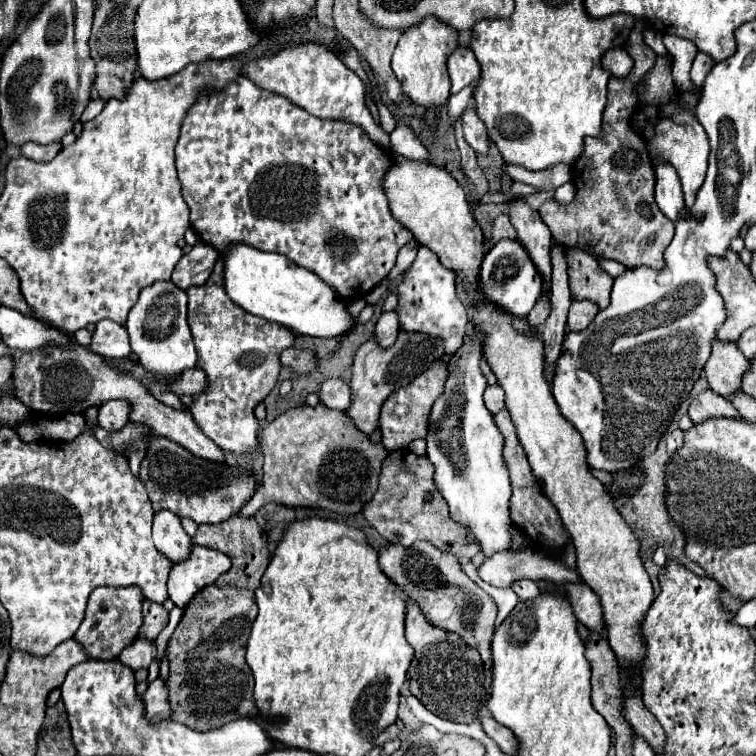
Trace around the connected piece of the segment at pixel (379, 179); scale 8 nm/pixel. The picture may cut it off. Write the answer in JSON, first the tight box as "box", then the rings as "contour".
{"box":[175,76,413,300],"contour":[[[239,76],[235,82],[231,82],[225,90],[203,94],[197,100],[197,104],[189,110],[187,118],[183,120],[181,138],[177,142],[175,154],[177,154],[177,160],[175,160],[177,162],[177,172],[179,172],[181,186],[183,186],[183,198],[189,206],[189,210],[191,210],[191,228],[199,234],[199,238],[205,244],[213,246],[219,254],[227,252],[229,244],[233,246],[233,244],[239,244],[239,242],[247,244],[247,246],[253,246],[253,248],[259,248],[263,252],[283,254],[291,262],[295,262],[297,266],[303,266],[303,268],[315,272],[321,280],[325,280],[327,284],[337,288],[339,296],[345,298],[345,300],[365,298],[369,294],[369,290],[373,290],[383,278],[387,278],[387,274],[395,266],[397,252],[407,242],[413,240],[413,234],[401,222],[397,222],[391,212],[387,212],[387,196],[385,196],[385,190],[381,188],[381,184],[383,184],[383,178],[389,172],[389,164],[391,164],[389,150],[375,144],[363,128],[359,128],[355,124],[327,122],[327,120],[315,118],[309,112],[305,112],[303,108],[291,104],[287,98],[257,88],[253,82],[249,82],[243,76]]]}

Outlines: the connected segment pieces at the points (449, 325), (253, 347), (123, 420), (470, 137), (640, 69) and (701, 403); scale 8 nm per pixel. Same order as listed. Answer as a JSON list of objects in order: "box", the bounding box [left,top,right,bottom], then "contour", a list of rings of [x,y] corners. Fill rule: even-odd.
[{"box":[397,246,469,354],"contour":[[[421,246],[417,252],[415,262],[411,268],[405,272],[403,282],[397,288],[399,294],[399,324],[407,332],[425,332],[429,336],[439,336],[445,342],[445,352],[453,354],[459,350],[465,328],[469,324],[469,314],[467,308],[463,308],[463,302],[457,298],[455,290],[455,274],[449,272],[441,262],[435,252],[429,248]]]},{"box":[187,260,295,454],"contour":[[[217,260],[209,280],[203,286],[191,286],[187,288],[187,294],[189,294],[189,328],[191,328],[195,350],[197,350],[197,366],[205,370],[211,382],[209,392],[195,396],[191,404],[191,414],[197,420],[199,428],[203,428],[205,436],[209,436],[219,448],[237,452],[237,454],[247,454],[253,450],[257,442],[257,428],[259,428],[259,422],[253,416],[253,408],[259,402],[263,402],[265,396],[273,390],[281,370],[279,356],[283,350],[293,346],[295,334],[289,328],[281,328],[279,324],[269,324],[267,320],[261,320],[259,316],[249,316],[249,312],[233,304],[233,300],[225,292],[223,260]]]},{"box":[99,400,131,430],"contour":[[[109,400],[99,408],[99,426],[105,430],[121,430],[129,422],[131,404],[127,400]]]},{"box":[463,110,489,154],"contour":[[[465,110],[463,114],[463,132],[465,132],[465,140],[467,144],[477,152],[477,154],[485,154],[489,150],[489,134],[485,124],[477,118],[475,110]]]},{"box":[539,20,675,270],"contour":[[[635,20],[635,28],[629,34],[627,52],[635,62],[633,70],[629,72],[629,76],[625,76],[625,80],[623,78],[611,78],[609,80],[607,108],[603,112],[601,136],[599,138],[585,138],[585,150],[583,150],[581,158],[573,164],[573,180],[571,182],[577,188],[577,194],[575,194],[573,202],[561,204],[555,198],[551,198],[551,200],[543,202],[543,206],[539,208],[539,214],[541,214],[543,222],[549,226],[555,242],[561,242],[567,250],[579,248],[587,254],[595,254],[599,258],[615,260],[615,262],[619,262],[627,268],[649,266],[649,268],[659,270],[661,264],[663,264],[663,252],[669,246],[669,242],[673,240],[675,224],[661,214],[661,210],[655,202],[653,162],[649,158],[649,150],[645,148],[645,140],[641,140],[641,136],[631,126],[631,118],[635,114],[633,88],[645,76],[645,72],[649,72],[649,68],[653,66],[653,62],[657,58],[657,54],[643,40],[643,28],[645,28],[645,20]]]},{"box":[689,390,741,424],"contour":[[[713,390],[701,392],[689,406],[689,416],[695,424],[701,424],[709,418],[735,418],[741,420],[741,414],[733,408],[731,400],[717,396]]]}]

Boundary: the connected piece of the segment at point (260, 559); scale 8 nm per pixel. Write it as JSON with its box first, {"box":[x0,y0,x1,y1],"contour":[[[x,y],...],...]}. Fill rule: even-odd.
{"box":[169,516,269,730],"contour":[[[231,516],[213,526],[199,526],[197,546],[209,546],[229,554],[233,564],[215,584],[201,590],[183,610],[183,618],[169,638],[169,680],[173,716],[171,720],[193,730],[213,730],[243,716],[255,716],[253,676],[245,662],[245,644],[257,616],[255,590],[269,564],[267,536],[255,518]]]}

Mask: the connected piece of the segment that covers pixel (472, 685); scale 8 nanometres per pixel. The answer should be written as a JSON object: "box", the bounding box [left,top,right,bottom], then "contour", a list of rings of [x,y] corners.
{"box":[405,598,487,722],"contour":[[[407,598],[405,638],[415,650],[415,658],[407,672],[411,694],[417,696],[427,710],[445,720],[473,722],[479,716],[479,710],[487,702],[485,672],[479,652],[469,648],[457,634],[445,632],[429,624],[423,612],[417,608],[417,604],[409,598]]]}

